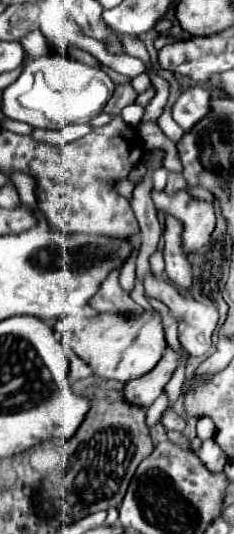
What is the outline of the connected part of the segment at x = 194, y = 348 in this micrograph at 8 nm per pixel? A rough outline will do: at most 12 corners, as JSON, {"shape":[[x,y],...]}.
{"shape":[[152,271],[148,297],[178,319],[182,347],[196,357],[212,347],[216,307],[182,297]]}

